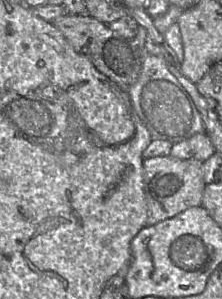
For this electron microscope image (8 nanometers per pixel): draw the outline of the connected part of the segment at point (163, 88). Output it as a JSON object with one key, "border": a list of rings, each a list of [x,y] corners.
{"border":[[[138,27],[134,37],[139,46],[142,68],[138,80],[128,87],[129,97],[140,121],[148,129],[153,140],[166,140],[176,144],[195,134],[204,133],[205,127],[191,96],[169,71],[166,61],[145,49],[146,29]]]}

